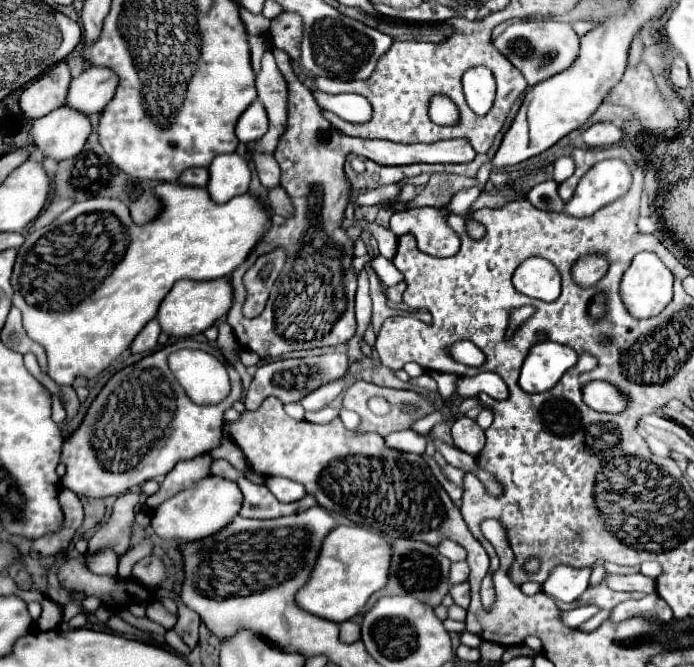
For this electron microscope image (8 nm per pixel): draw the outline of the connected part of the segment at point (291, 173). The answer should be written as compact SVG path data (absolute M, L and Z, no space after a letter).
M273 49L273 55L289 85L287 131L283 133L273 157L281 167L281 187L287 191L295 211L283 225L273 225L251 255L261 255L273 251L277 245L285 245L287 263L273 285L265 311L255 319L247 319L241 313L241 305L245 301L241 277L247 267L241 265L235 269L231 275L235 297L233 307L227 313L227 323L233 327L239 345L245 349L249 347L261 359L265 359L265 353L269 357L281 357L291 351L341 345L355 335L357 273L351 265L353 241L341 229L343 209L349 199L349 181L343 173L343 163L349 153L387 166L467 163L475 157L475 149L467 139L450 139L435 145L403 145L383 139L371 141L343 135L321 115L311 89L307 89L293 73L287 53Z

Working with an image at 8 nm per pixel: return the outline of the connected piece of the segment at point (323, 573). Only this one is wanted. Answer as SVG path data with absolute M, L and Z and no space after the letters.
M337 525L323 539L323 549L319 551L319 561L307 579L307 585L295 593L295 603L317 617L343 623L361 613L367 599L387 583L391 563L389 539L365 527Z

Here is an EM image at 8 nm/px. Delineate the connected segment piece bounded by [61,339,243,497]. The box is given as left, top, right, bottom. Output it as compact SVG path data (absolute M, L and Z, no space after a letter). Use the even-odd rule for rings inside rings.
M179 339L177 343L143 357L139 363L121 369L109 379L91 403L81 427L63 443L61 461L67 471L61 485L77 495L107 497L121 495L147 479L167 475L177 461L193 459L219 445L223 413L241 397L241 391L239 373L211 343ZM179 349L201 349L223 361L231 377L229 397L219 405L195 405L167 365L169 353Z

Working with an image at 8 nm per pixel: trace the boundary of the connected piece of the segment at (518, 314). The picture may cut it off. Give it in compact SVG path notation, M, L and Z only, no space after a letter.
M521 307L521 309L515 309L511 311L509 318L509 327L506 332L506 339L509 339L517 330L521 323L525 323L531 315L535 313L535 307Z

